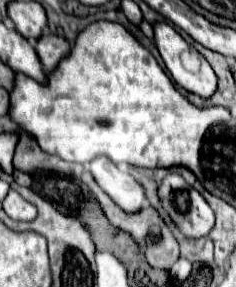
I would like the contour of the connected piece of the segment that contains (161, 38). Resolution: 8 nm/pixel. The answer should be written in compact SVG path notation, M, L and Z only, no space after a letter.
M154 23L154 43L172 79L186 91L210 97L216 91L216 75L210 63L184 41L168 23Z

